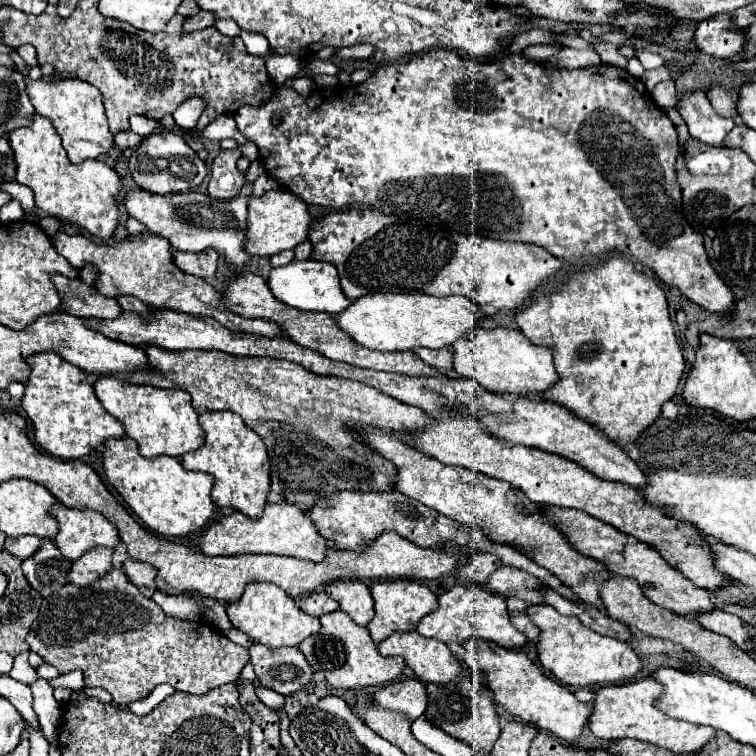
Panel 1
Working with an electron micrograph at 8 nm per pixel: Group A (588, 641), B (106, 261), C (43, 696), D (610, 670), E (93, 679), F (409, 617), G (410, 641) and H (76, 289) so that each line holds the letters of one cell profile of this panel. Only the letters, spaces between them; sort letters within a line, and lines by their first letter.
A D
B
C
E
F
G
H

